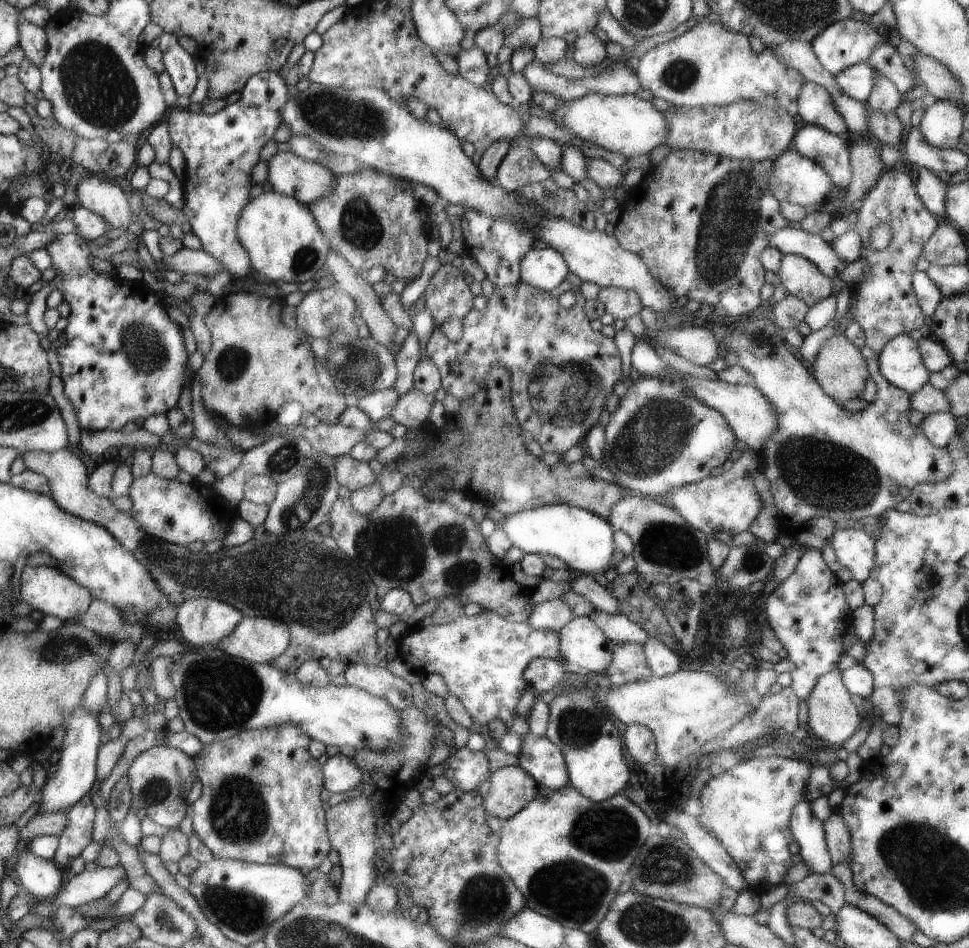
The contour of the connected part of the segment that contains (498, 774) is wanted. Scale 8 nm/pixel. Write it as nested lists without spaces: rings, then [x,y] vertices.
[[[518,765],[505,766],[494,771],[488,779],[484,797],[485,811],[500,821],[520,812],[537,797],[537,781]]]

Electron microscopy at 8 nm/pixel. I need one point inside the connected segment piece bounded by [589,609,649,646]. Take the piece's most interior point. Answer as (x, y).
(618, 627)

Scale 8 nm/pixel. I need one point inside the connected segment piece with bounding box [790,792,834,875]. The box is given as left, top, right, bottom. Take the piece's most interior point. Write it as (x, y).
(809, 833)

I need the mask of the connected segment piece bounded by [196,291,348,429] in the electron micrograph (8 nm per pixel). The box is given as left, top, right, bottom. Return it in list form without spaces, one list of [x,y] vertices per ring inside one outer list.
[[[240,291],[230,292],[217,300],[205,318],[211,334],[211,347],[203,358],[202,366],[196,372],[202,385],[202,404],[232,427],[244,429],[244,414],[272,414],[278,410],[278,406],[290,401],[300,402],[304,413],[315,414],[319,422],[326,424],[336,423],[348,407],[345,394],[336,388],[326,390],[320,384],[311,345],[302,346],[300,334],[282,324],[280,312],[280,298],[269,298],[255,291]]]

